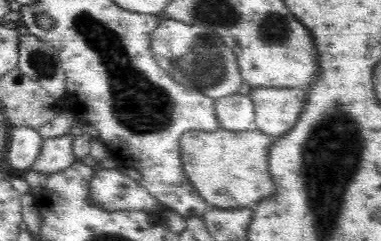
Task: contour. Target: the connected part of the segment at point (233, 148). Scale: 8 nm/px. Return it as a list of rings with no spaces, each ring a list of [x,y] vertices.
[[[261,130],[187,131],[180,140],[180,160],[189,183],[209,205],[239,209],[273,197],[275,184],[268,168],[269,153],[276,137]]]

